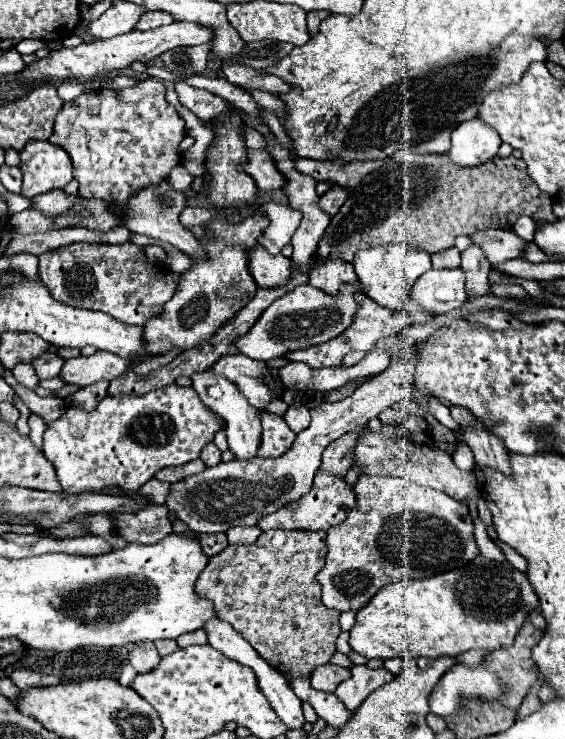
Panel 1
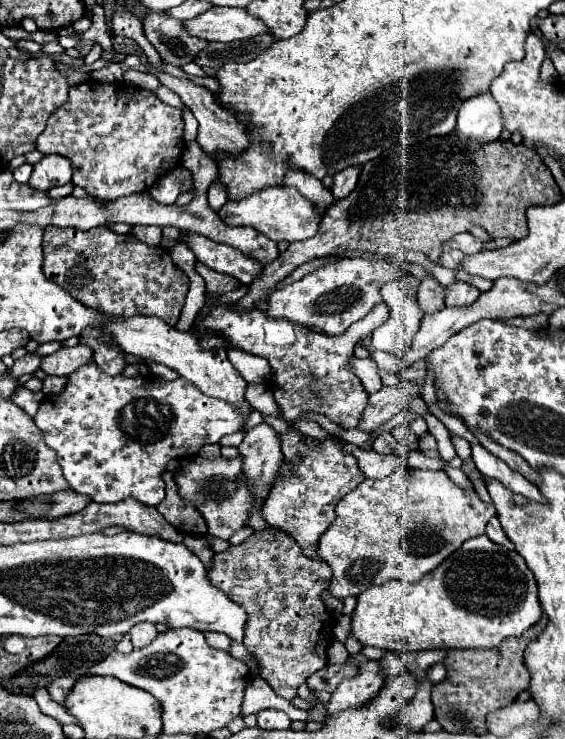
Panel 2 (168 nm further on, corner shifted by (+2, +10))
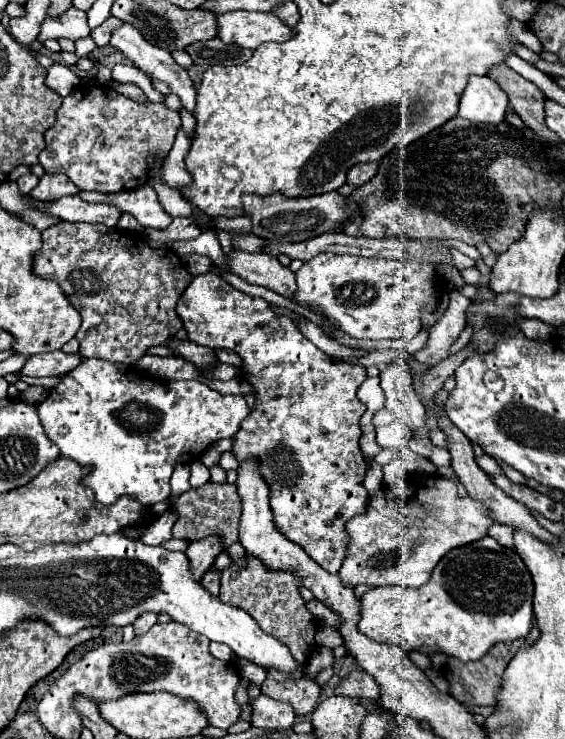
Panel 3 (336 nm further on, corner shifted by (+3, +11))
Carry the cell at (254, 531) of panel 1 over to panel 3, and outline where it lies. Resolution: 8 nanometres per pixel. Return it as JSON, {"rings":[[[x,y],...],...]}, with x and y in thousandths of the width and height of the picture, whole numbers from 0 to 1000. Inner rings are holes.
{"rings":[[[418,733],[418,736],[411,736],[411,739],[404,739],[404,744],[400,747],[405,750],[407,755],[421,763],[421,766],[434,766],[435,759],[432,758],[432,752],[435,750],[434,743],[428,740],[425,733]]]}

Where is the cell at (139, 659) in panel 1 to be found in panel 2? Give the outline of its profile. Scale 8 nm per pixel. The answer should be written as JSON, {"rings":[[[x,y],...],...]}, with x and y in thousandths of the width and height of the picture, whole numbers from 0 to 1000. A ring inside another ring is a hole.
{"rings":[[[242,843],[235,851],[232,851],[232,867],[235,867],[235,876],[257,876],[264,873],[264,867],[271,867],[271,862],[278,859],[278,851],[271,843]]]}

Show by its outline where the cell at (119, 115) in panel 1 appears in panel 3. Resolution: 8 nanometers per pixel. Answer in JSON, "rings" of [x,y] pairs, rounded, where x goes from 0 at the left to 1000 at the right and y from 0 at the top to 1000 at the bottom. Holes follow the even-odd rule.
{"rings":[[[142,116],[127,127],[110,135],[110,143],[99,154],[99,168],[78,181],[81,200],[71,206],[67,217],[81,233],[110,233],[117,235],[142,257],[163,260],[216,260],[234,257],[262,249],[265,219],[262,214],[273,211],[276,217],[290,217],[308,195],[308,187],[319,176],[319,154],[294,146],[290,141],[276,138],[244,138],[234,135],[198,119],[181,116]]]}

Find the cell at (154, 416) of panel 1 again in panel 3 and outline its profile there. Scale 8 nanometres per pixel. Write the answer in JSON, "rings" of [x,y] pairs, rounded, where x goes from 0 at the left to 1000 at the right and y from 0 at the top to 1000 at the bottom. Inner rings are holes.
{"rings":[[[177,484],[145,487],[145,493],[117,506],[110,517],[88,528],[85,539],[67,547],[78,585],[103,604],[106,614],[142,631],[159,631],[159,639],[145,652],[166,666],[170,679],[202,682],[216,668],[230,668],[255,685],[294,677],[301,671],[301,644],[308,631],[336,625],[343,614],[358,614],[393,593],[411,593],[439,558],[442,552],[432,536],[389,533],[350,514],[280,514],[241,498],[230,501],[227,495]]]}

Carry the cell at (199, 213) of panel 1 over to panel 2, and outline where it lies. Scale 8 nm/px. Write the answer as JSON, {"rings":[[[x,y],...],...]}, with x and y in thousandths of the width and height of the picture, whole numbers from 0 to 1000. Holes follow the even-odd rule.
{"rings":[[[483,253],[469,256],[469,261],[448,261],[448,267],[434,267],[427,272],[402,272],[388,294],[402,304],[441,304],[458,315],[473,318],[480,326],[533,326],[547,323],[565,313],[565,302],[575,291],[575,283],[565,286],[547,269],[540,269],[522,253]]]}

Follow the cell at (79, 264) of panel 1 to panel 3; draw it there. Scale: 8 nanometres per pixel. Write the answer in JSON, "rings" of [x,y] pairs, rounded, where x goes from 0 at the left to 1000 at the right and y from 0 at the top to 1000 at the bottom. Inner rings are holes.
{"rings":[[[103,300],[74,311],[74,336],[60,346],[60,368],[71,376],[99,379],[124,411],[145,425],[145,441],[135,449],[142,465],[138,479],[227,495],[237,495],[244,484],[258,479],[258,471],[290,465],[297,455],[308,455],[322,444],[312,409],[340,382],[340,371],[304,336],[269,336],[255,319],[209,309],[184,309],[184,303]]]}

